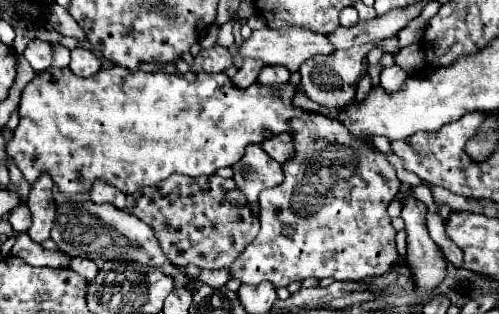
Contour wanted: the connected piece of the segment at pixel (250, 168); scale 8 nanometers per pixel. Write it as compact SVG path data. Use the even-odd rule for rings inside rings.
M250 144L238 164L232 166L234 182L242 190L248 202L258 202L258 194L266 188L274 188L284 180L282 168L272 160L258 144Z

